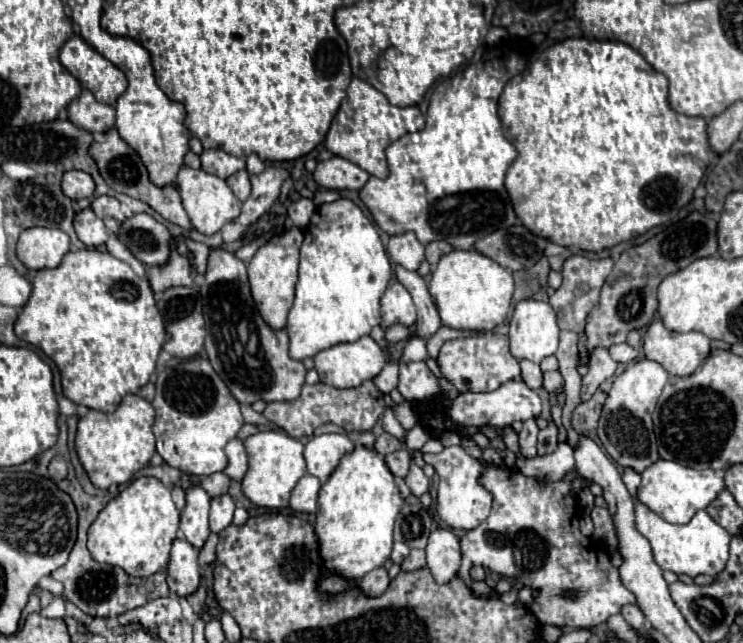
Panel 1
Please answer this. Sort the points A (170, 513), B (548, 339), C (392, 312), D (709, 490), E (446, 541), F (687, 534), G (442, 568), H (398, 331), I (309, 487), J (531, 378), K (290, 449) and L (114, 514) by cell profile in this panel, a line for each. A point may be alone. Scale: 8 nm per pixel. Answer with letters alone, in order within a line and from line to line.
A L
B
C
D
E G
F
H
I
J
K

